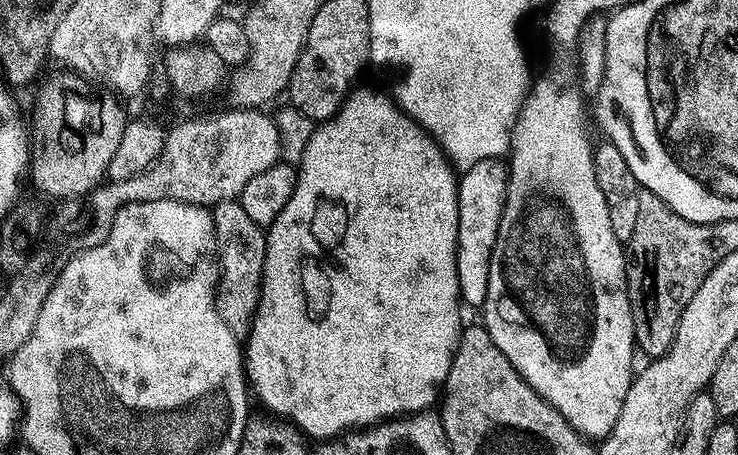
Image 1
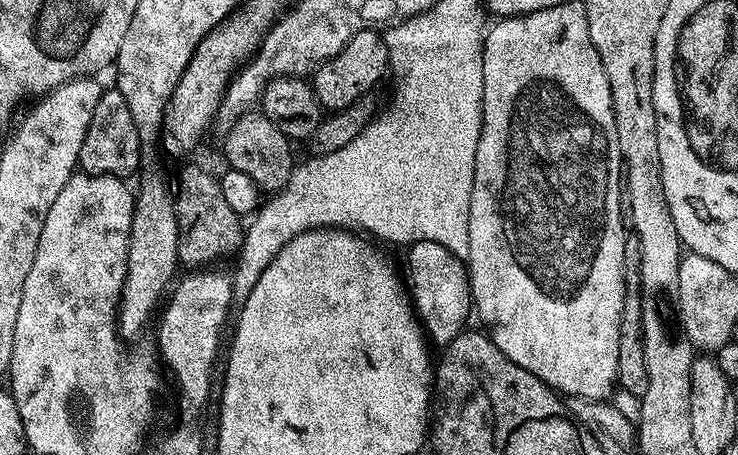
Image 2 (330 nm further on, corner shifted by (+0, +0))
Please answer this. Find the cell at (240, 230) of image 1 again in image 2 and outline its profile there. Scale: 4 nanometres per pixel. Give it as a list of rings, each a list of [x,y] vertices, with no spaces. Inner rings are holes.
[[[188,164],[180,172],[180,181],[174,184],[176,217],[178,218],[178,258],[180,264],[188,270],[198,270],[209,265],[218,256],[237,247],[242,240],[242,220],[226,202],[222,195],[222,186],[215,175],[211,176],[204,168],[196,164]]]

